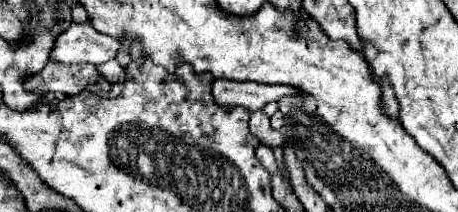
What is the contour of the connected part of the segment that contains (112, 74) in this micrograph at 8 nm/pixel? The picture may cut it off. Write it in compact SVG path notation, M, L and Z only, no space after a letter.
M111 59L107 63L97 65L99 75L103 75L109 83L119 83L123 79L123 67L117 63L117 59Z

